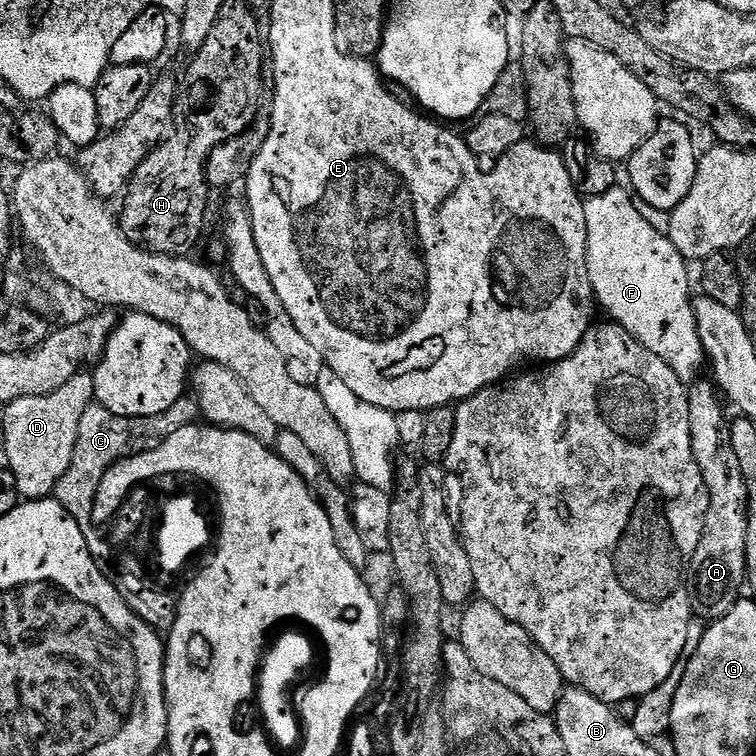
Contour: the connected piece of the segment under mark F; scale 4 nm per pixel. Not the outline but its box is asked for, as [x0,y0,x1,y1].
[584,186,706,381]

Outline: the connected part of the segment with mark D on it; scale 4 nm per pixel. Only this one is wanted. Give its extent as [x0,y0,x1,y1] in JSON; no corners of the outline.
[3,370,95,501]

